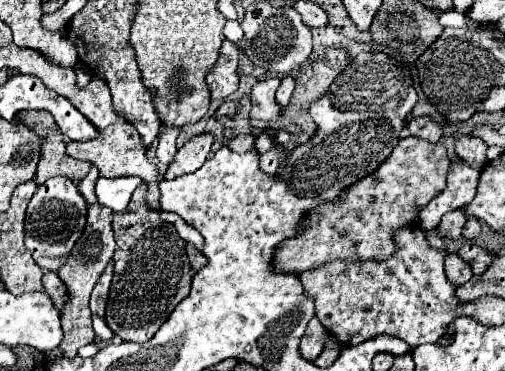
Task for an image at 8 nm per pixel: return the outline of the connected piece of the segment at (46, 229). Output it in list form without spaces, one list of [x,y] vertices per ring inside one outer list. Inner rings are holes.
[[[52,177],[44,185],[40,185],[34,197],[28,203],[26,213],[26,247],[32,253],[38,267],[44,271],[58,271],[66,263],[66,255],[76,245],[78,237],[86,227],[86,211],[88,205],[78,191],[78,185],[68,177]]]

